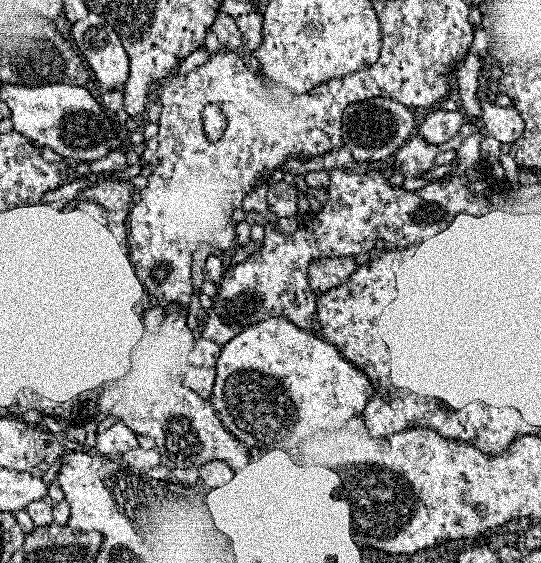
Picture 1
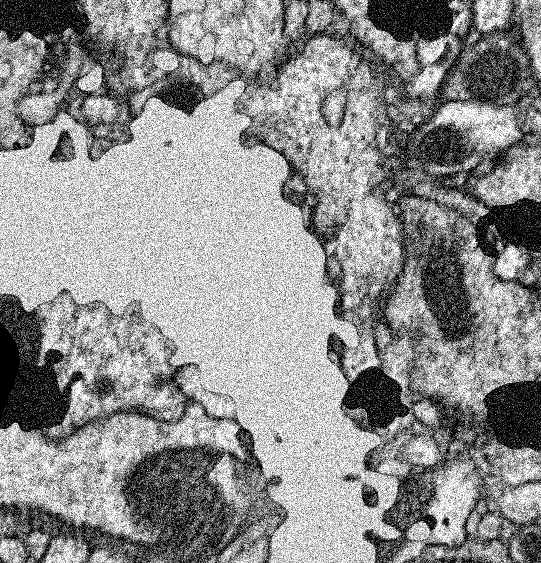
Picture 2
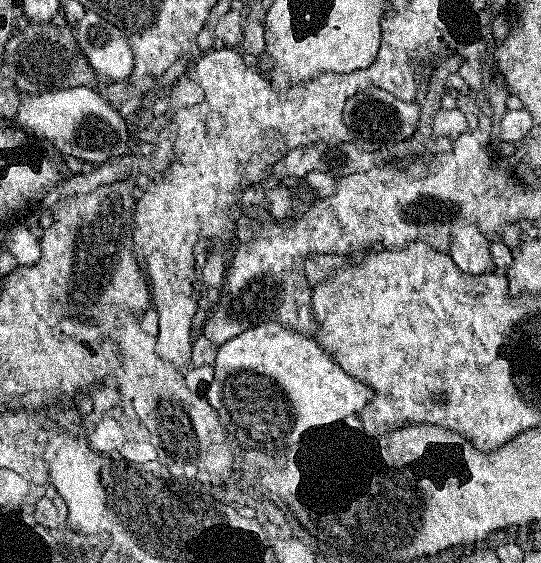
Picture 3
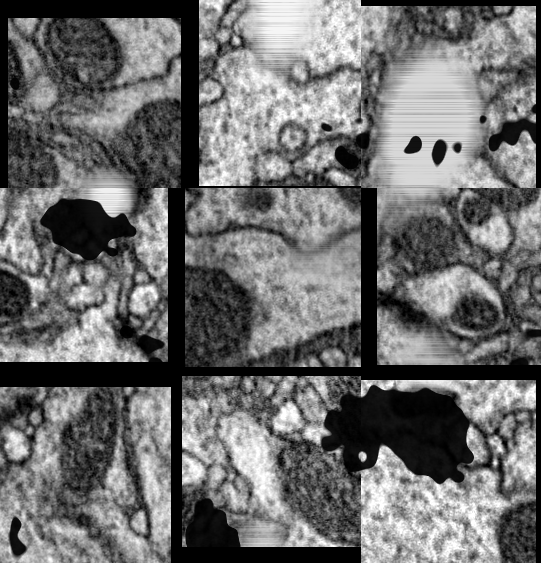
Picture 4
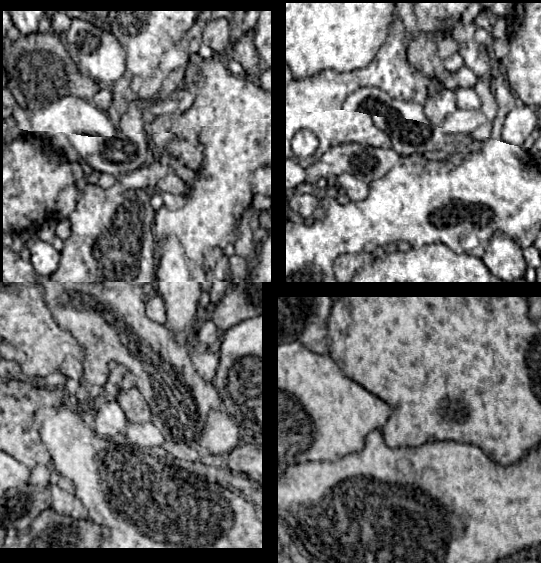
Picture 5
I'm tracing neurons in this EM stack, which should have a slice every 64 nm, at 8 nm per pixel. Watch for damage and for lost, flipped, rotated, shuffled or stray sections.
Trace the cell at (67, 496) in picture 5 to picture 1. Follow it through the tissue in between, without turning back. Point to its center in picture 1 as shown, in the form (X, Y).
(41, 513)

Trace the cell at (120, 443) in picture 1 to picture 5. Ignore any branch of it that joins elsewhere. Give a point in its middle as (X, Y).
(111, 420)

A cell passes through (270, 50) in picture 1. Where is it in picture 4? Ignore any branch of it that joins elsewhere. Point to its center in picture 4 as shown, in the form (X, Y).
(349, 12)

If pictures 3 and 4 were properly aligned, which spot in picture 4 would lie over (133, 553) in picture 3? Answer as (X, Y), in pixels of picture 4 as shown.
(315, 537)

